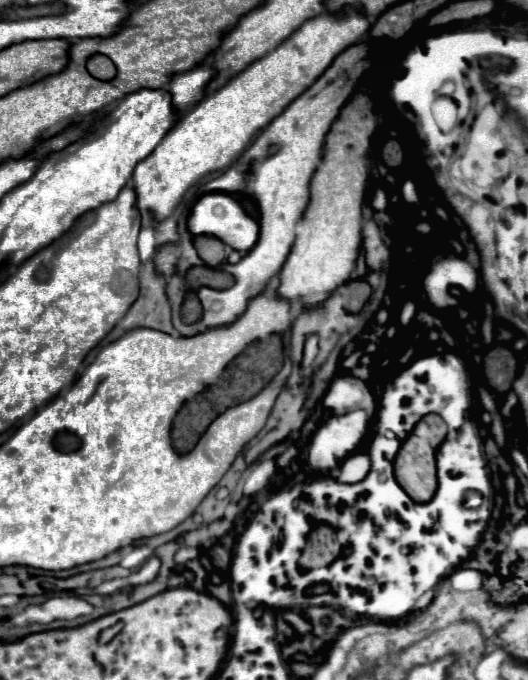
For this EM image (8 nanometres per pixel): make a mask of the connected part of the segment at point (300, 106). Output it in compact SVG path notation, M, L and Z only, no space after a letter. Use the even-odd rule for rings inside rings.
M368 42L354 44L354 46L346 48L344 52L340 52L336 56L336 60L330 64L330 68L310 88L306 88L294 102L290 102L286 106L286 110L268 128L264 128L260 132L260 136L252 142L252 146L224 174L220 174L218 178L214 178L202 186L204 194L208 194L208 192L244 192L246 196L252 196L254 202L258 204L260 232L258 232L258 242L248 250L246 256L242 256L234 264L230 264L230 262L220 264L222 270L226 270L234 276L234 284L230 288L214 290L208 286L200 286L196 290L196 296L204 308L204 316L202 316L202 320L198 320L192 326L184 326L182 316L180 316L184 294L186 294L184 276L192 266L202 266L204 260L198 256L192 236L188 232L182 234L178 272L166 284L166 294L168 294L170 306L172 306L172 324L180 332L180 336L196 336L210 328L222 328L222 326L232 324L234 320L238 320L244 314L248 302L254 296L262 294L262 290L270 284L270 280L280 272L280 266L286 262L292 242L296 238L296 224L300 222L300 218L308 206L308 198L310 198L308 184L310 184L310 178L312 178L316 166L320 164L326 134L330 130L330 124L336 120L340 108L352 94L354 84L358 80L358 72L362 68L362 60L366 58L366 54L368 54ZM272 144L278 144L280 152L270 154L268 148ZM248 166L254 166L254 172L256 172L256 180L252 180L252 182L244 182L244 172L248 170Z

